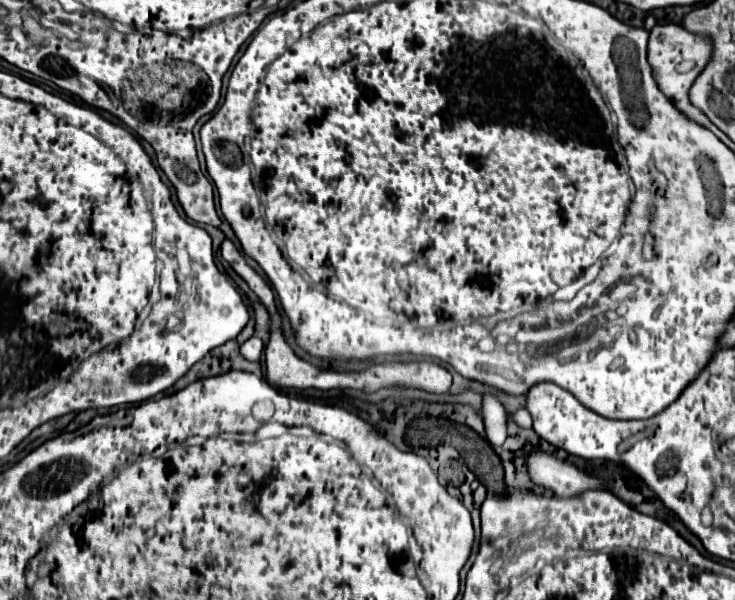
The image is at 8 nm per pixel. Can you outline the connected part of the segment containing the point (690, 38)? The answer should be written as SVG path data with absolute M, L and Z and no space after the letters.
M664 24L664 26L654 26L650 32L650 42L648 42L648 62L654 68L654 76L656 82L660 84L660 90L676 104L676 108L680 112L684 112L688 118L696 120L698 124L706 126L712 124L702 110L698 110L696 106L690 104L688 100L688 90L694 84L694 80L698 78L698 74L708 66L712 58L712 40L708 36L702 34L694 34L690 30L686 30L680 24Z

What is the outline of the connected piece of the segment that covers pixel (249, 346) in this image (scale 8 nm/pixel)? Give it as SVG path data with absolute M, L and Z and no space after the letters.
M258 336L248 338L248 340L246 340L246 342L240 346L240 354L242 354L246 360L250 360L250 362L260 360L262 350L264 350L264 342L262 342Z

